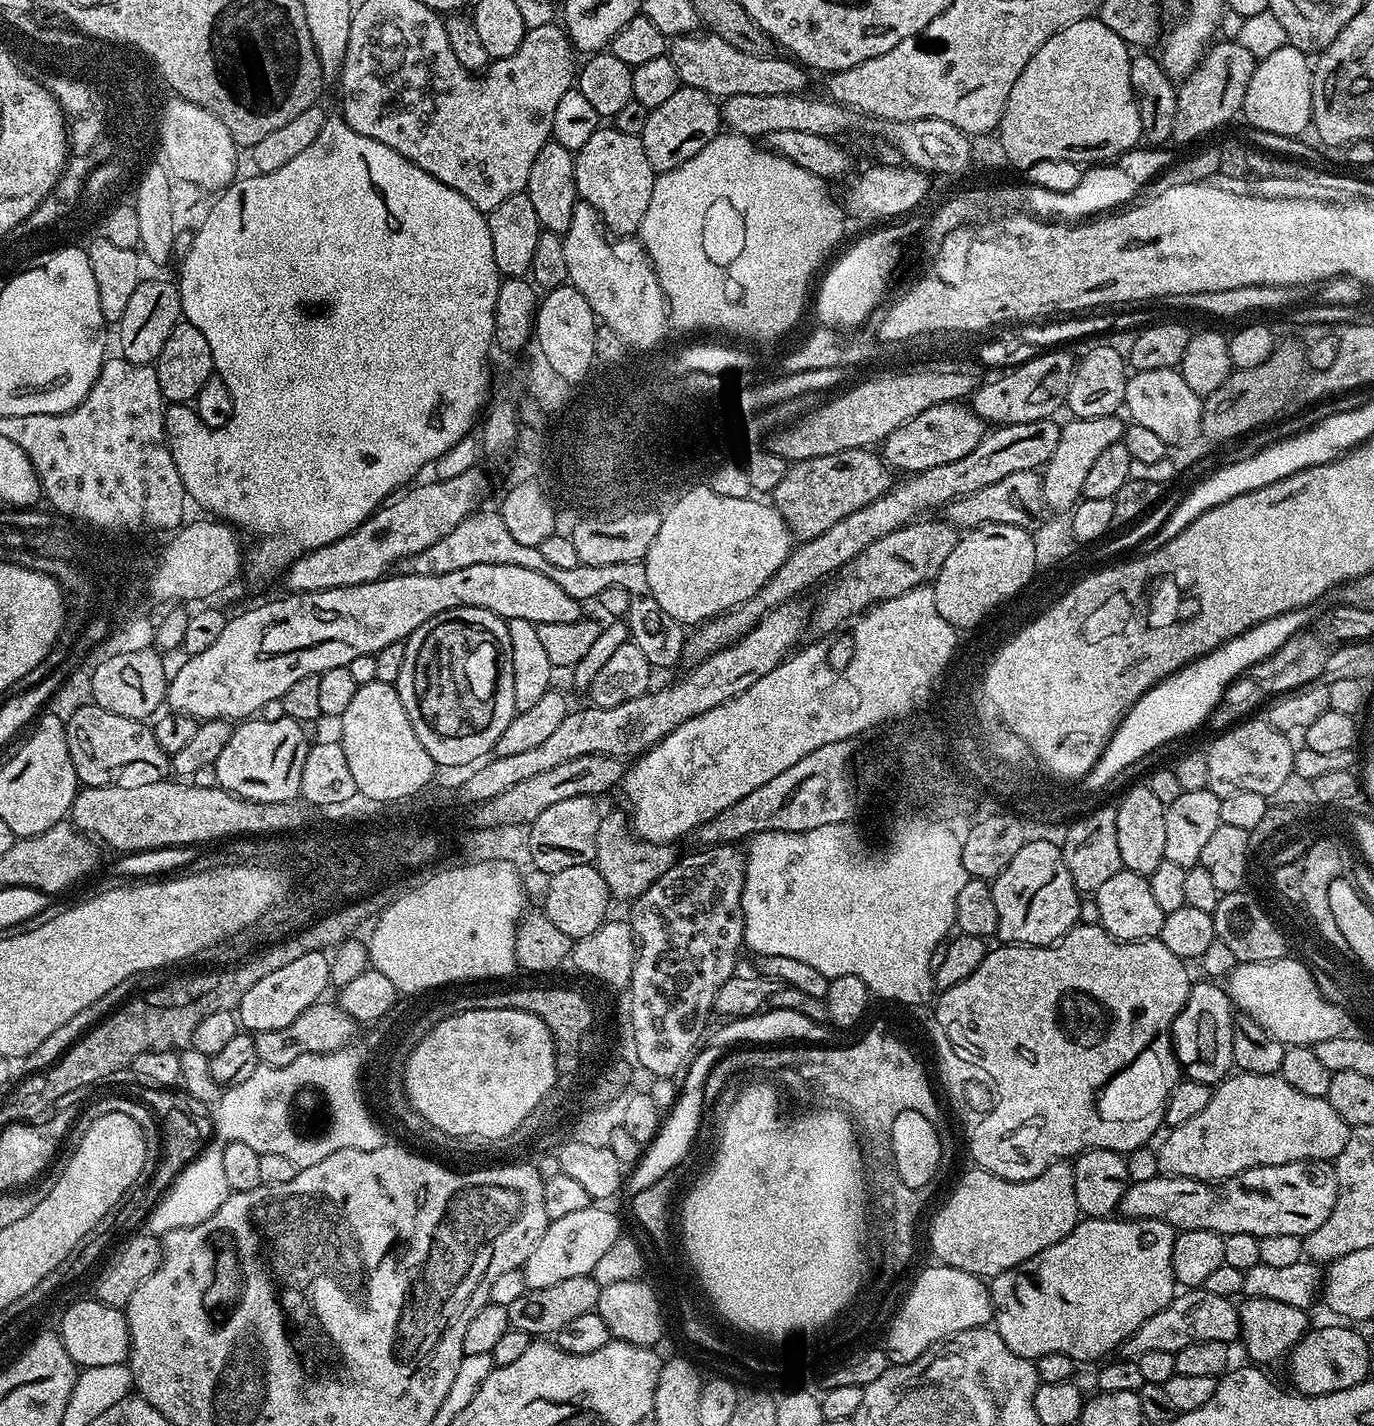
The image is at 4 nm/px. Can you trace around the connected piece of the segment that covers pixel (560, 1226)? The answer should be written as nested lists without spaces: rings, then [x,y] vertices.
[[[589,1206],[549,1223],[548,1229],[538,1238],[538,1246],[530,1250],[522,1269],[529,1288],[545,1288],[563,1282],[565,1278],[591,1276],[594,1266],[606,1255],[606,1250],[622,1234],[620,1220],[604,1206]]]

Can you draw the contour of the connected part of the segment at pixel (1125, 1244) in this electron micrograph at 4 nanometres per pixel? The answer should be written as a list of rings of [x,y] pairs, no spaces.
[[[1084,1218],[1079,1224],[1062,1238],[1062,1242],[1054,1242],[1046,1250],[1039,1252],[1034,1258],[1030,1258],[1024,1265],[1018,1268],[1011,1268],[1002,1274],[991,1277],[990,1291],[992,1294],[992,1315],[996,1333],[1022,1358],[1030,1361],[1041,1360],[1046,1354],[1066,1354],[1070,1359],[1077,1362],[1083,1360],[1100,1360],[1111,1357],[1112,1351],[1119,1349],[1125,1340],[1128,1340],[1146,1322],[1146,1318],[1154,1318],[1158,1310],[1170,1306],[1170,1302],[1178,1295],[1178,1285],[1174,1278],[1172,1269],[1172,1255],[1174,1254],[1174,1242],[1176,1241],[1177,1229],[1172,1228],[1161,1220],[1129,1220],[1127,1218]]]

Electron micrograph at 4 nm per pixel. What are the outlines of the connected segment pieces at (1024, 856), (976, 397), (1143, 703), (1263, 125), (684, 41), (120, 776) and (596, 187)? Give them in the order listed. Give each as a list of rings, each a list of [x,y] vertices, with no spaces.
[[[1029,839],[1014,854],[1014,859],[1002,874],[991,881],[994,894],[994,907],[998,910],[998,930],[996,936],[1004,944],[1026,944],[1039,946],[1042,944],[1054,944],[1067,934],[1071,928],[1076,927],[1080,918],[1081,893],[1074,886],[1074,878],[1070,878],[1070,870],[1066,870],[1064,854],[1059,843],[1052,840]]]
[[[1044,350],[1039,354],[1033,355],[1029,359],[1025,359],[1011,370],[1005,371],[997,380],[989,379],[980,385],[976,391],[970,396],[970,407],[981,420],[992,426],[1002,424],[1021,424],[1022,422],[1038,422],[1055,417],[1059,408],[1065,407],[1068,399],[1068,391],[1070,390],[1070,382],[1072,376],[1076,372],[1078,363],[1077,357],[1071,356],[1068,352],[1060,352],[1064,350]]]
[[[1287,612],[1258,626],[1250,626],[1250,630],[1230,638],[1225,644],[1205,656],[1198,657],[1185,668],[1179,668],[1173,676],[1167,676],[1149,692],[1142,694],[1142,698],[1138,698],[1138,702],[1126,714],[1126,718],[1110,738],[1096,765],[1088,771],[1091,775],[1088,784],[1103,785],[1107,788],[1126,766],[1144,757],[1151,757],[1155,748],[1194,731],[1200,723],[1204,724],[1231,682],[1251,673],[1251,668],[1262,663],[1267,656],[1276,656],[1286,641],[1297,635],[1298,629],[1292,625],[1296,618],[1296,612]]]
[[[1286,43],[1274,54],[1261,59],[1255,65],[1253,76],[1246,86],[1246,94],[1242,116],[1249,120],[1260,132],[1269,132],[1272,136],[1300,136],[1309,131],[1312,123],[1312,70],[1314,64],[1309,53],[1298,50],[1294,45]]]
[[[689,34],[675,37],[670,44],[674,70],[678,70],[681,85],[707,92],[713,98],[727,98],[738,94],[778,94],[790,96],[805,91],[809,73],[797,61],[783,55],[746,54],[730,42],[711,34]]]
[[[91,702],[67,713],[66,746],[70,746],[70,762],[74,762],[77,781],[90,788],[150,786],[150,782],[170,776],[170,757],[158,746],[158,738],[154,738],[145,721],[110,714],[110,710]]]
[[[601,126],[596,129],[594,134],[590,134],[586,146],[582,146],[579,152],[575,153],[576,157],[576,194],[583,203],[589,204],[596,213],[600,215],[600,222],[604,225],[609,233],[615,234],[620,238],[632,238],[640,231],[640,223],[642,218],[646,218],[646,206],[650,206],[650,194],[654,194],[654,182],[658,173],[650,166],[650,158],[646,158],[646,146],[642,146],[642,142],[638,136],[634,134],[622,134],[622,130],[618,130],[614,126]]]

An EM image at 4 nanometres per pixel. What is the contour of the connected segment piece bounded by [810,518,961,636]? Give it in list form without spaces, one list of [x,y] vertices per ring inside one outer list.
[[[932,518],[917,519],[905,528],[886,534],[886,538],[870,542],[862,554],[842,565],[839,572],[823,585],[824,593],[816,608],[814,604],[810,616],[811,631],[816,631],[820,636],[828,636],[847,620],[855,621],[875,604],[898,598],[898,594],[906,594],[906,590],[931,585],[946,563],[946,558],[950,558],[950,550],[954,550],[961,533],[947,519],[928,519]]]

